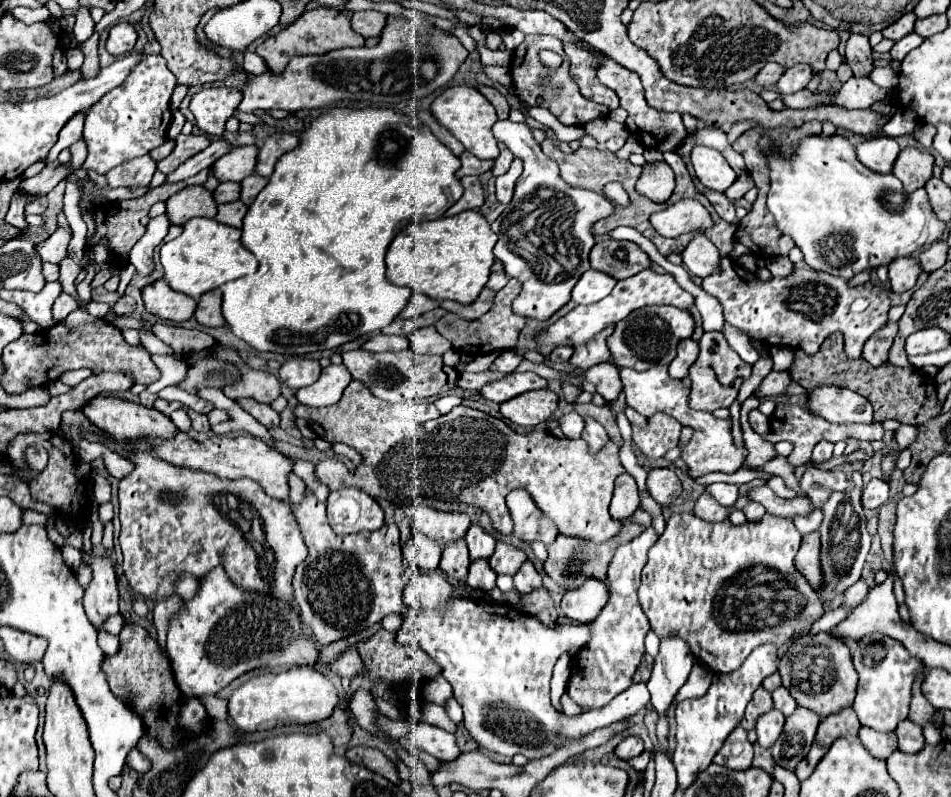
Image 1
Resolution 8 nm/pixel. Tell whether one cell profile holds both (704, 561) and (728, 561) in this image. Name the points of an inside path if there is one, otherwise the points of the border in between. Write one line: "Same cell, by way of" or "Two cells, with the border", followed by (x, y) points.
Same cell, by way of (728, 554)

